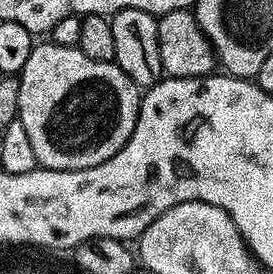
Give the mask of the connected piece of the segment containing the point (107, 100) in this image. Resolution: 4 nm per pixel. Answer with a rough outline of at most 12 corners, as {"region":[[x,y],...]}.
{"region":[[38,42],[17,119],[38,168],[115,157],[142,92],[116,62]]}

